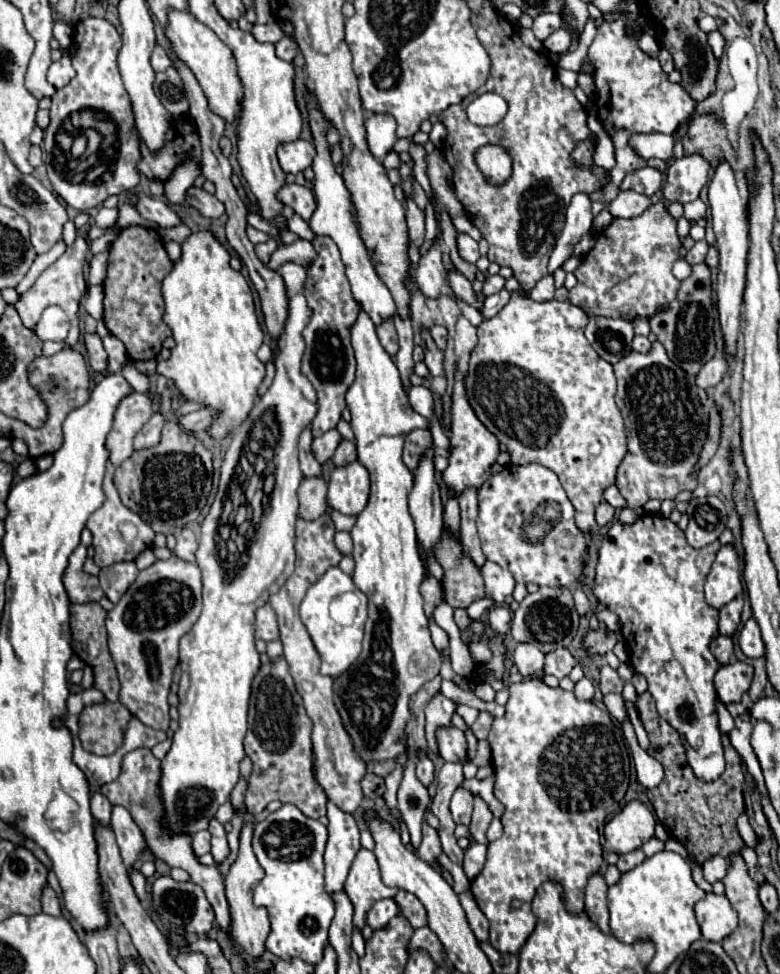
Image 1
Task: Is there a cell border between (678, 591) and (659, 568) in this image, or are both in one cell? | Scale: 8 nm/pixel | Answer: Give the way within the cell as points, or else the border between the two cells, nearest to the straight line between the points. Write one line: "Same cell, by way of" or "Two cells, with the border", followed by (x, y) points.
Same cell, by way of (673, 596)

